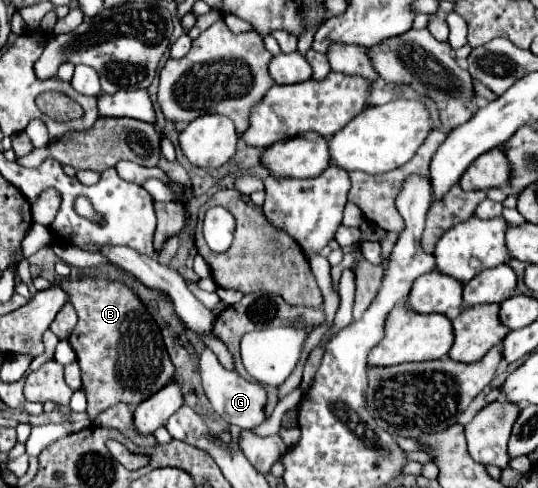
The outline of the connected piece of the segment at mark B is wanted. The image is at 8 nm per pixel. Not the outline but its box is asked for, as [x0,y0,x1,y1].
[62,279,174,423]

